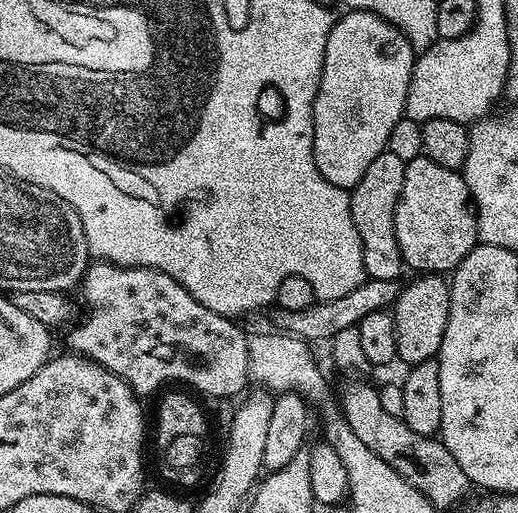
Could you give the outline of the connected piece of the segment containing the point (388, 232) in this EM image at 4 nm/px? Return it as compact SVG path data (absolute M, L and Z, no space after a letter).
M386 148L371 160L367 172L363 172L363 180L353 186L349 196L351 220L355 224L355 232L359 232L363 248L363 268L366 275L375 280L398 280L402 277L401 270L406 269L399 252L399 240L395 240L395 208L403 192L405 163Z

